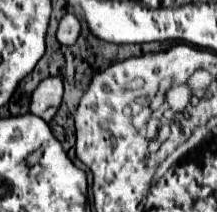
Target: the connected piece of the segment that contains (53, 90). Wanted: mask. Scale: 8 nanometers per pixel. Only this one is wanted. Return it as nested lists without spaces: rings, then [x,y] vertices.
[[[61,75],[45,77],[31,95],[29,111],[49,123],[57,113],[61,99],[63,99],[63,77]]]

